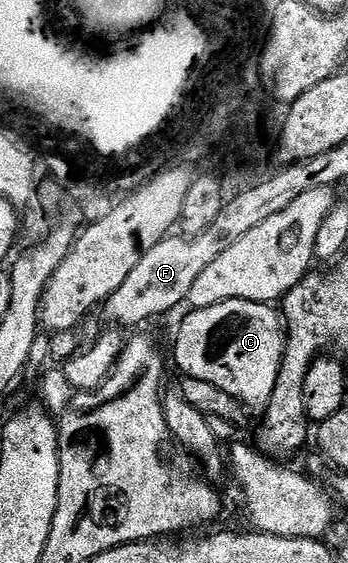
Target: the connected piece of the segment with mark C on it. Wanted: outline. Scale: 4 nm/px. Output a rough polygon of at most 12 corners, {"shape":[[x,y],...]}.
{"shape":[[191,309],[180,374],[266,409],[287,346],[280,310]]}

